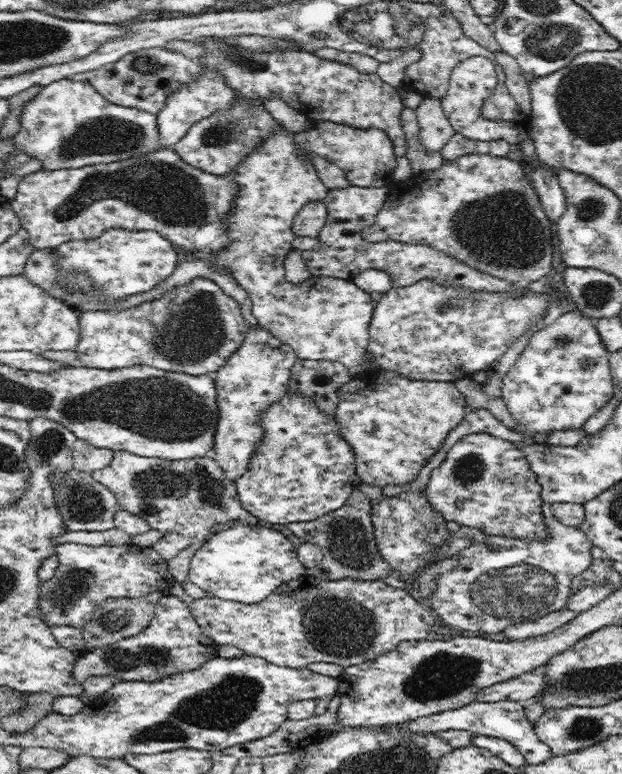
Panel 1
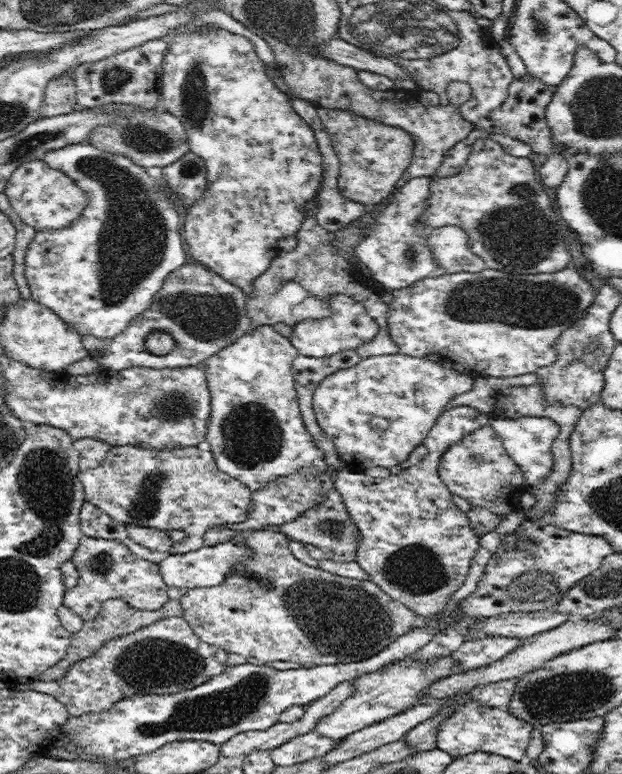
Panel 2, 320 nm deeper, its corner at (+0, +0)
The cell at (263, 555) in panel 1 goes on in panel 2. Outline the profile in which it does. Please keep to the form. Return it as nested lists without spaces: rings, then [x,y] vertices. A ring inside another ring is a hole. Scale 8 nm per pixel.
[[[231,541],[206,546],[184,554],[169,554],[158,564],[160,574],[167,586],[176,588],[198,588],[218,586],[232,572],[236,564],[246,564],[252,556],[252,551],[245,545],[236,545]]]

